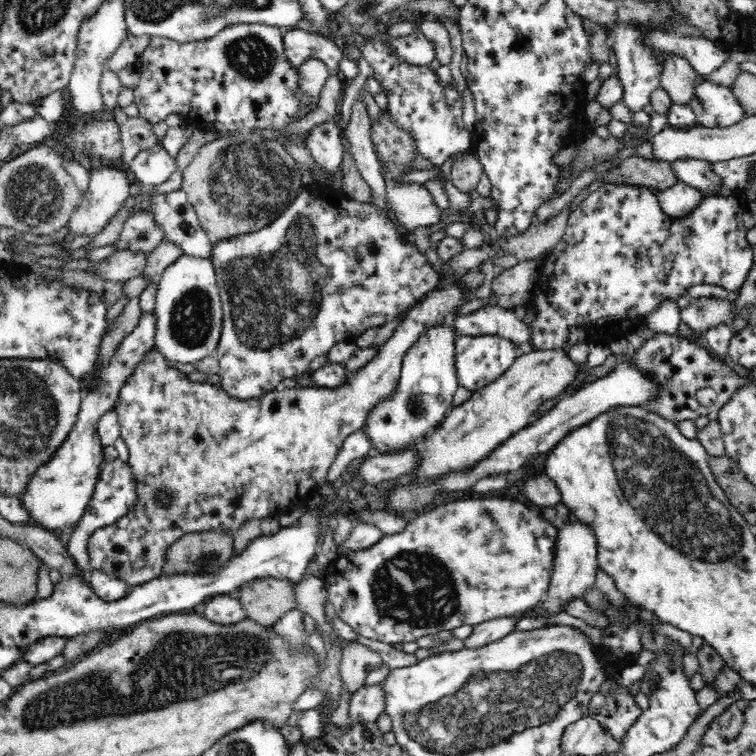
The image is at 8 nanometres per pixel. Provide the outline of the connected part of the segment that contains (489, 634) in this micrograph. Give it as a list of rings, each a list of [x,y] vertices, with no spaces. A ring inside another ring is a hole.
[[[512,616],[512,618],[500,617],[474,625],[472,634],[464,640],[464,648],[488,646],[488,644],[492,644],[492,642],[504,638],[504,636],[510,634],[514,630],[518,618],[521,618],[521,616]]]

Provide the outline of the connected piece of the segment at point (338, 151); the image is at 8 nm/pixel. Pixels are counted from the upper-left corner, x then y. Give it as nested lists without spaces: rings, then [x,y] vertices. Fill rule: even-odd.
[[[329,122],[314,125],[305,136],[305,144],[312,158],[322,167],[338,172],[343,159],[342,134],[340,138],[322,138],[320,132],[328,132]],[[326,124],[326,126],[322,126]]]

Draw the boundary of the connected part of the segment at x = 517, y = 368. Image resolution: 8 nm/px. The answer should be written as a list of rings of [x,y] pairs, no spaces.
[[[564,347],[527,349],[504,375],[472,393],[461,405],[452,407],[444,420],[429,433],[430,436],[416,442],[423,464],[414,477],[436,478],[450,470],[466,470],[476,466],[476,462],[528,426],[542,402],[559,399],[574,391],[584,372],[585,368],[580,367]]]

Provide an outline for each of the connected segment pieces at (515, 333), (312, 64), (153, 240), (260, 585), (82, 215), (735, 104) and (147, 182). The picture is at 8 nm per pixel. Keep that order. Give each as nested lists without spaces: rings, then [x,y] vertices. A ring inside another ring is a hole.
[[[499,305],[486,306],[467,315],[457,316],[453,324],[458,336],[494,333],[525,348],[532,342],[532,325],[526,323],[519,313]]]
[[[308,57],[301,62],[297,70],[297,89],[300,93],[299,118],[302,119],[318,110],[318,103],[322,100],[322,90],[332,76],[333,71],[320,59],[320,57]]]
[[[136,212],[122,226],[120,238],[112,244],[114,252],[129,250],[148,254],[162,243],[160,229],[154,224],[152,212]]]
[[[256,578],[244,582],[235,595],[247,618],[267,627],[295,608],[293,589],[294,583],[285,579]]]
[[[92,168],[89,170],[90,186],[84,195],[81,196],[79,205],[71,212],[67,226],[64,228],[64,235],[72,238],[80,236],[94,236],[102,231],[104,226],[122,210],[124,202],[128,200],[129,181],[126,172],[115,168]]]
[[[706,80],[696,85],[689,106],[696,113],[698,124],[710,128],[734,126],[747,117],[732,88],[714,81]]]
[[[159,141],[154,148],[136,154],[129,166],[144,187],[152,187],[166,182],[176,172],[176,161]]]

